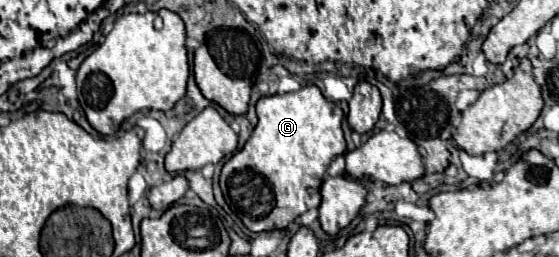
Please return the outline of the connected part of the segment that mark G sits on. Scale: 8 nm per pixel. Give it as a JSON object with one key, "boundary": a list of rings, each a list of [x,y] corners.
{"boundary":[[[306,85],[298,91],[284,95],[260,97],[256,103],[258,125],[254,127],[246,145],[232,155],[220,173],[220,189],[224,193],[230,209],[240,217],[240,221],[250,231],[276,231],[286,229],[296,217],[320,205],[320,185],[324,181],[330,161],[347,152],[347,144],[342,133],[342,109],[330,103],[316,85]]]}

